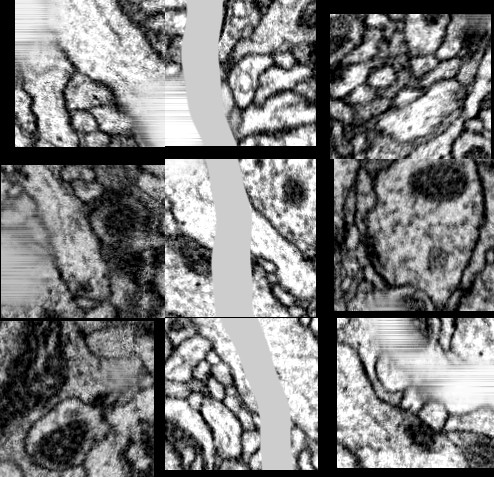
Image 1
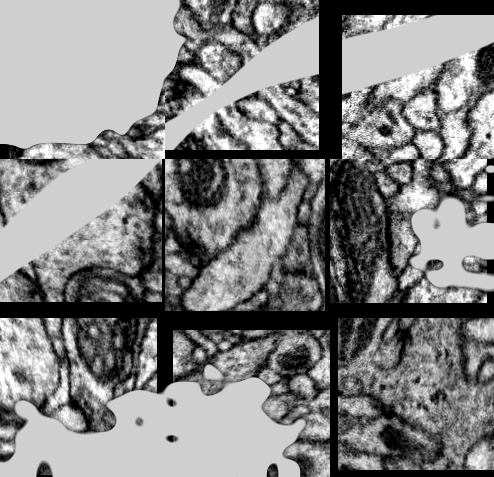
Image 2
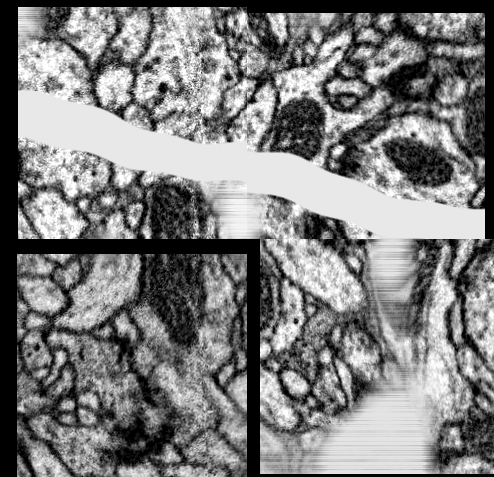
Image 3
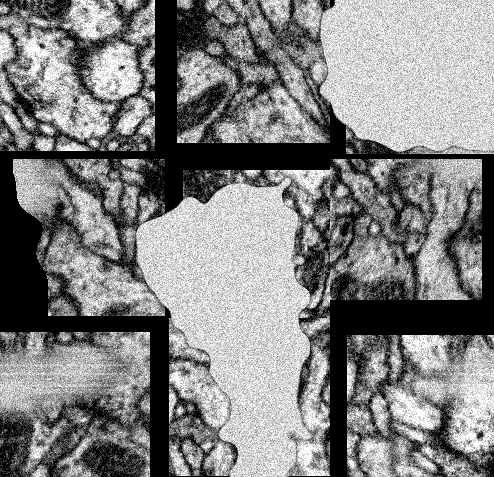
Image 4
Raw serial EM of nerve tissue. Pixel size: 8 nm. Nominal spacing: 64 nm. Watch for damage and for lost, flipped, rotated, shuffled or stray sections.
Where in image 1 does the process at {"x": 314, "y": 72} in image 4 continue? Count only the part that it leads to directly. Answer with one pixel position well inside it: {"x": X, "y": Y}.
{"x": 251, "y": 441}

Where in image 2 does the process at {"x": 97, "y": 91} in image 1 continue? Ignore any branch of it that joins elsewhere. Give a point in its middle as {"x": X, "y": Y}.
{"x": 420, "y": 111}

